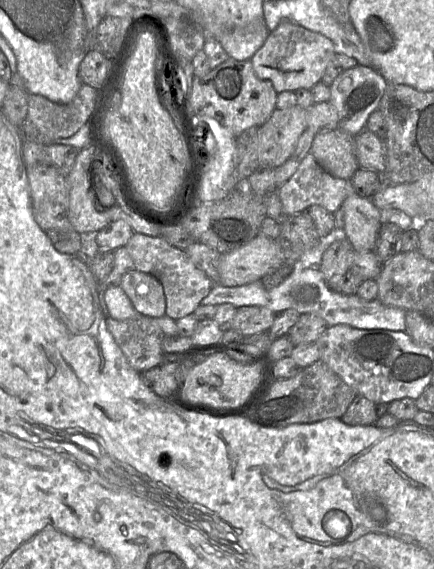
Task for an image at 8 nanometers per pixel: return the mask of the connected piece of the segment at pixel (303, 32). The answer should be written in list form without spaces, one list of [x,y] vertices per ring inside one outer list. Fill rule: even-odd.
[[[282,20],[278,27],[271,31],[263,46],[250,59],[256,75],[263,80],[272,82],[276,92],[296,91],[298,89],[311,90],[314,85],[322,80],[326,68],[336,51],[333,42],[326,36],[311,31],[290,20]]]

